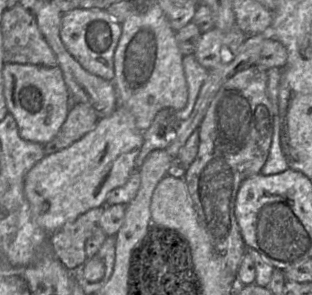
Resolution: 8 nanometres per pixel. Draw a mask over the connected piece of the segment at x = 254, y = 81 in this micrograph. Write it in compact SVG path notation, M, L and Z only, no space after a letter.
M256 65L238 71L218 90L199 126L199 147L194 161L183 177L208 240L227 274L237 276L241 258L246 252L240 228L235 217L235 199L241 183L259 174L268 157L273 136L273 106L267 95L267 70Z

